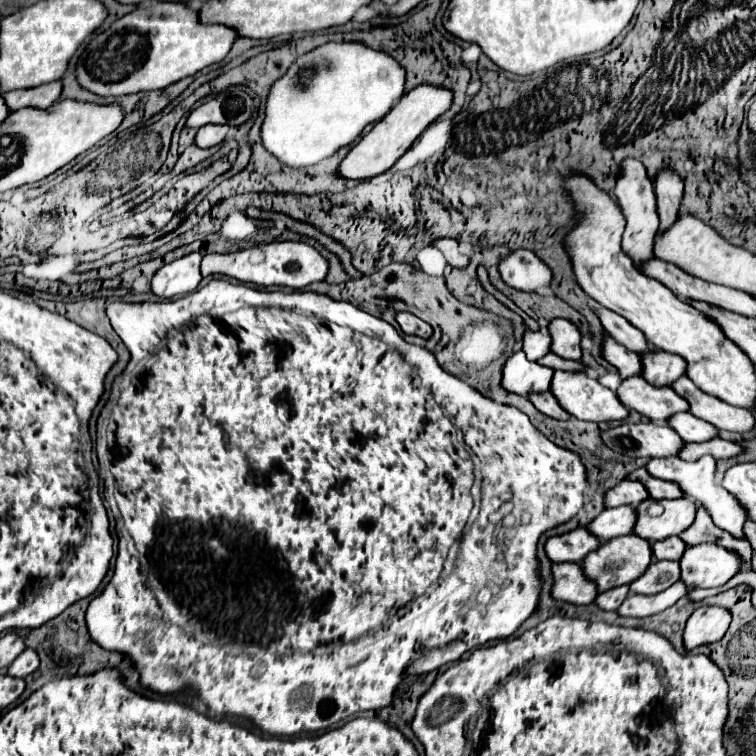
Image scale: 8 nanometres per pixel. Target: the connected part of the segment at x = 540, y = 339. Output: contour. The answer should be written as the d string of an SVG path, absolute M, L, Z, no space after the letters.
M526 330L524 336L522 336L522 350L526 354L528 360L540 360L544 354L548 354L548 332L532 332L532 330Z

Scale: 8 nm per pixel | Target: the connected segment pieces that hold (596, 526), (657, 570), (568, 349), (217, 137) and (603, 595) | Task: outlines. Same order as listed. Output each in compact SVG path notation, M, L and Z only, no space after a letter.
M634 506L606 508L586 526L586 530L590 534L594 534L600 542L606 542L606 540L630 534L632 532L632 520L636 520Z
M650 562L646 572L630 584L634 594L658 594L680 580L678 562Z
M556 318L548 324L548 332L552 338L550 352L554 352L556 356L566 358L566 360L580 360L582 358L580 332L572 322Z
M207 124L198 130L198 134L194 138L194 144L198 148L212 148L212 146L224 142L229 129L230 126L228 125Z
M618 586L618 588L612 588L612 590L606 590L606 592L600 592L594 600L594 604L600 608L600 610L618 610L618 606L624 602L624 598L628 596L628 586Z

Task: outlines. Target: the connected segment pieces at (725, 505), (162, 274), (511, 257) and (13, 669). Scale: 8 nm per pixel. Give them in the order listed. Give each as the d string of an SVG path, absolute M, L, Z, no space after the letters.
M664 456L664 458L652 458L646 464L646 470L650 476L658 478L658 480L668 480L668 482L676 482L680 486L680 490L684 492L686 498L694 500L698 506L706 508L706 512L712 516L714 524L722 530L726 530L728 534L732 534L734 538L744 538L742 526L748 520L748 514L744 512L744 508L738 508L734 496L724 490L722 486L714 484L714 472L716 472L716 460L712 456L702 456L694 462L684 462L678 456Z
M192 252L172 264L162 266L152 278L152 292L160 298L172 298L178 294L194 292L200 284L200 260L202 256Z
M512 250L498 262L498 272L504 284L516 290L534 292L538 288L548 288L552 272L532 250Z
M26 648L8 668L8 676L14 678L26 678L28 674L32 674L38 668L38 656L36 652L32 652L32 648Z

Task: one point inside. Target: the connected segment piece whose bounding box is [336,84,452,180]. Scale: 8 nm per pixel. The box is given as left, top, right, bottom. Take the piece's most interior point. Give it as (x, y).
(377, 151)

